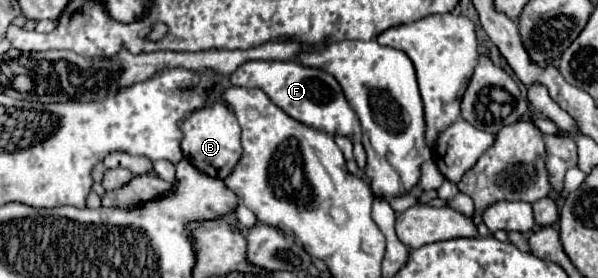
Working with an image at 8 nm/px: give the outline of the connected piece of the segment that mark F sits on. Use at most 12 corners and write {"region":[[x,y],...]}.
{"region":[[247,61],[259,87],[289,117],[345,137],[361,125],[341,85],[297,61]]}

